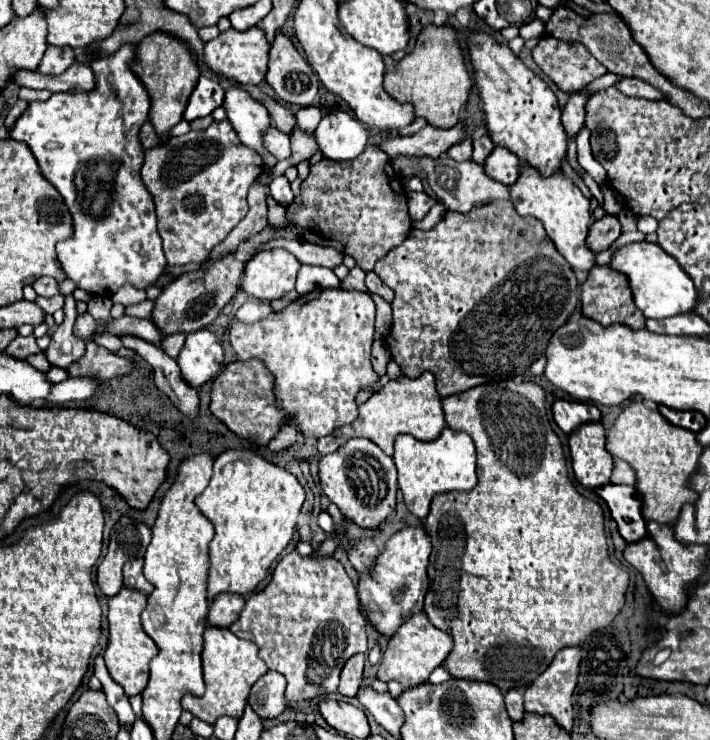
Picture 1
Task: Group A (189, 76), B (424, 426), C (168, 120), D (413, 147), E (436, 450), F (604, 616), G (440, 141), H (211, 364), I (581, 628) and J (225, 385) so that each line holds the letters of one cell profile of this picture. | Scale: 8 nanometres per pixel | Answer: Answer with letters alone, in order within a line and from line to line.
A C
B
D G
E
F I
H
J

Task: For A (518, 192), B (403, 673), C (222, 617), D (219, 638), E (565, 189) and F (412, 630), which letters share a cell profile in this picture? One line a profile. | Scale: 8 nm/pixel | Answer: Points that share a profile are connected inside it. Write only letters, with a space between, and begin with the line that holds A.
A E
B F
C
D

